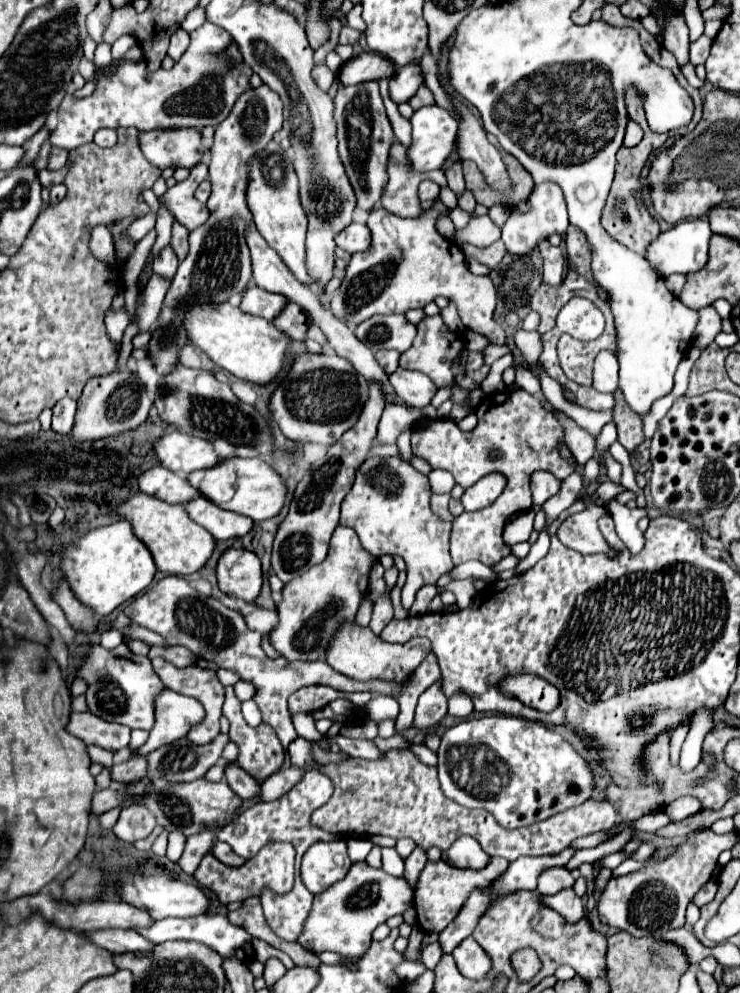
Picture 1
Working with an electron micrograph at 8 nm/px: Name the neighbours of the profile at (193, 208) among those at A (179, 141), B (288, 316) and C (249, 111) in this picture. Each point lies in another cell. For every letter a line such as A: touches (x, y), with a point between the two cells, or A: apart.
A: touches (197, 164)
B: apart
C: touches (205, 220)

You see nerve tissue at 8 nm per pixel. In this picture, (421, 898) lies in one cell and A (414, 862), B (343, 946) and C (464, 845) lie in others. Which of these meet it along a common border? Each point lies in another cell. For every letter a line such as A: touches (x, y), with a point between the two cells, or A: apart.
A: touches (420, 873)
B: touches (413, 896)
C: touches (465, 868)

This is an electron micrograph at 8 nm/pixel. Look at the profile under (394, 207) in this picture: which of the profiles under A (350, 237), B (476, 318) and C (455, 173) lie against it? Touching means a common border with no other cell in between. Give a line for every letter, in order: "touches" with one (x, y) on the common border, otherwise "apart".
A: apart
B: touches (396, 214)
C: touches (445, 178)

